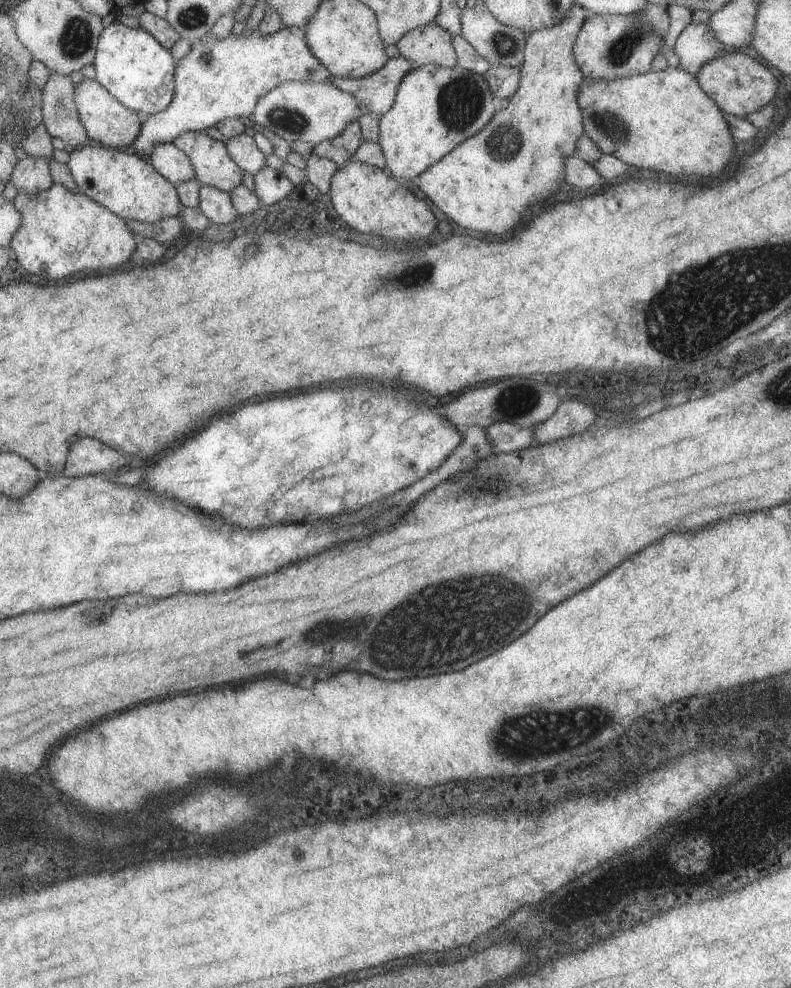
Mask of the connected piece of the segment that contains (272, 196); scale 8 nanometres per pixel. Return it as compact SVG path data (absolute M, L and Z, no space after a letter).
M264 165L254 177L254 194L258 196L258 200L264 204L274 204L278 200L282 200L284 196L290 194L290 190L294 187L286 174L281 170L276 170Z

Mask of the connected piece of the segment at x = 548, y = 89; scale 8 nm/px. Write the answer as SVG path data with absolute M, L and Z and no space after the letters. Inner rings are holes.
M574 2L568 16L560 24L531 32L526 39L525 59L520 68L520 86L509 98L508 106L498 110L480 132L455 146L418 176L420 190L462 228L502 236L520 224L526 208L544 202L554 190L564 186L565 160L575 154L576 142L585 133L578 106L578 90L585 76L574 60L573 50L586 19L586 9Z

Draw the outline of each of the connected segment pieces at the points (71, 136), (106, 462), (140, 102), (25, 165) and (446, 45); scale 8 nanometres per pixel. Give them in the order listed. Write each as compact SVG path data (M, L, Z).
M58 72L50 74L43 88L42 106L43 122L48 134L63 140L67 149L90 143L76 110L74 83L69 76Z
M80 438L68 450L68 462L63 468L64 477L78 478L90 475L116 475L124 470L126 458L96 442L94 438Z
M115 20L100 33L95 59L93 62L96 80L120 104L147 117L166 110L175 92L175 58L167 48L164 48L141 27L129 28Z
M34 156L19 160L11 174L11 182L17 188L18 193L38 194L38 192L44 192L54 183L51 176L50 160Z
M436 22L410 30L395 45L400 56L414 66L440 64L450 68L458 62L451 32Z

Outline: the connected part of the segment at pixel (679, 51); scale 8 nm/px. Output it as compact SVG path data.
M691 22L678 36L675 53L679 56L681 67L694 75L725 49L714 36L709 22Z

